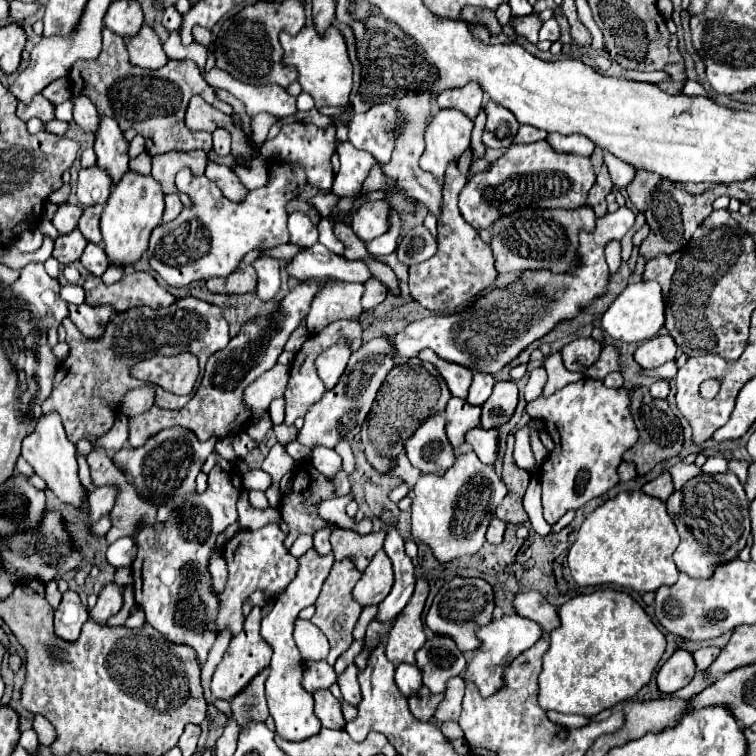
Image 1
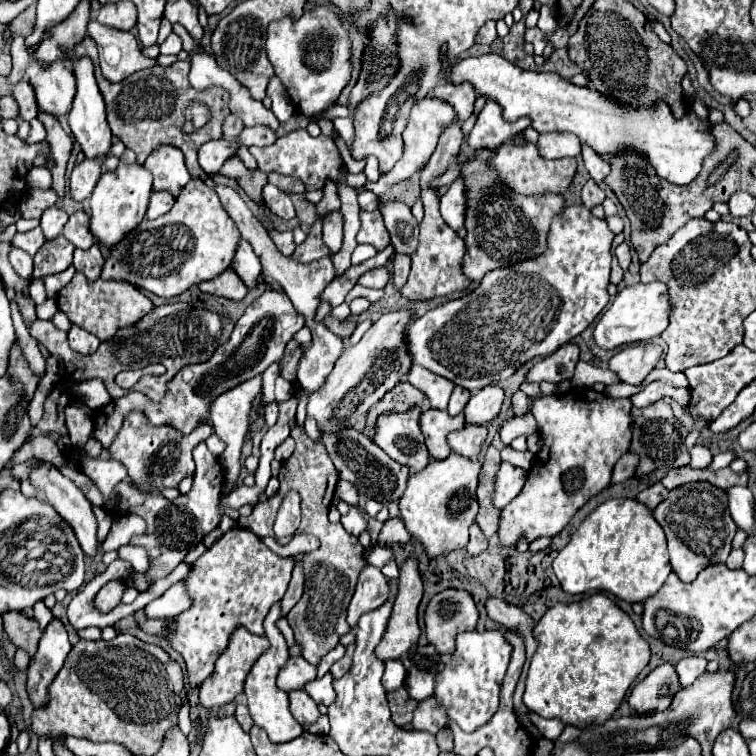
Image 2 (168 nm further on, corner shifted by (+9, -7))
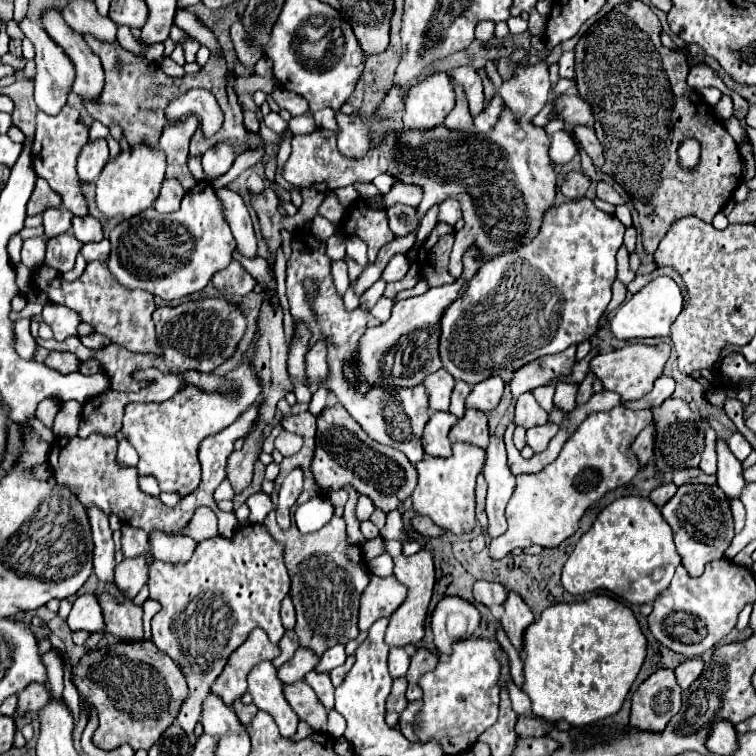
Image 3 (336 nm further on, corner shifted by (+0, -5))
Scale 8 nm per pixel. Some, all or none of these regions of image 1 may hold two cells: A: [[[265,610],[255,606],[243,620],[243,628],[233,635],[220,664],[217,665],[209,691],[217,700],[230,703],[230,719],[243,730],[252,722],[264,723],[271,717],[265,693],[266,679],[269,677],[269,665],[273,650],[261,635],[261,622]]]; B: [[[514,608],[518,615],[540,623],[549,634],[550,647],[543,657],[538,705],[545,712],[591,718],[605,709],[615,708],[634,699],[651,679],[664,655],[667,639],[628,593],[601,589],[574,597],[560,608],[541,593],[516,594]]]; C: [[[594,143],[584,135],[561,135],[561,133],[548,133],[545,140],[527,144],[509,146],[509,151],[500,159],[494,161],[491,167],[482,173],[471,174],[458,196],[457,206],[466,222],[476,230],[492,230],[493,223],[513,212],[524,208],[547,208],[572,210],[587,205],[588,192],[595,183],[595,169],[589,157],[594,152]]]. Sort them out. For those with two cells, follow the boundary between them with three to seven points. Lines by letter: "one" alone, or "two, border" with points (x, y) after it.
A: two, border (267, 669), (265, 668), (258, 673), (229, 702)
B: two, border (558, 608), (558, 625), (549, 634)
C: two, border (545, 141), (560, 152), (579, 154), (588, 158)

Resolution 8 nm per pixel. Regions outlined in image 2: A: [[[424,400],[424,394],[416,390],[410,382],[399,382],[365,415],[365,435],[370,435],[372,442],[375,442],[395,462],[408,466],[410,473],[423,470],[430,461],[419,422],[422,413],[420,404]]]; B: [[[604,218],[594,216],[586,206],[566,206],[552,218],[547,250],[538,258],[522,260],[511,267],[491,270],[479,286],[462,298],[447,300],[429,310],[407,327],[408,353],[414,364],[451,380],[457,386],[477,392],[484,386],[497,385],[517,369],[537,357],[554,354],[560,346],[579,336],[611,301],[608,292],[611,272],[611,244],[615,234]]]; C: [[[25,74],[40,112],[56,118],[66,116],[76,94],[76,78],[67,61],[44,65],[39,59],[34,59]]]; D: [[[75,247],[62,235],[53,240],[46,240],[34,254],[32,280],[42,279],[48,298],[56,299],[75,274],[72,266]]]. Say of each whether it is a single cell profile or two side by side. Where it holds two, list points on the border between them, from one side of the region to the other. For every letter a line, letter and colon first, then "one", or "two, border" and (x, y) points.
A: two, border (419, 404), (415, 404), (402, 412), (385, 411), (380, 413), (373, 421), (370, 435)
B: one
C: one
D: two, border (71, 266), (69, 265), (63, 271), (41, 278)

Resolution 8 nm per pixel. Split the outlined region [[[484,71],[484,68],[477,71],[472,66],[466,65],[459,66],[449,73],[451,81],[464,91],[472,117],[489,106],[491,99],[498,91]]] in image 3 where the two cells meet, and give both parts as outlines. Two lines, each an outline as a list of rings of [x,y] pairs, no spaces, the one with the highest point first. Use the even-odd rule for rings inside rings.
[[[459,66],[449,73],[451,81],[461,87],[465,99],[469,103],[469,112],[472,117],[480,114],[484,108],[483,78],[472,66]]]
[[[481,68],[481,70],[479,70],[479,74],[481,74],[481,77],[483,78],[482,82],[483,82],[483,94],[484,94],[484,108],[486,108],[487,106],[490,105],[490,101],[492,98],[494,98],[493,96],[495,96],[495,94],[497,94],[497,91],[493,82],[491,82],[491,80],[489,79],[489,77],[487,77],[488,75],[484,72],[484,68]]]

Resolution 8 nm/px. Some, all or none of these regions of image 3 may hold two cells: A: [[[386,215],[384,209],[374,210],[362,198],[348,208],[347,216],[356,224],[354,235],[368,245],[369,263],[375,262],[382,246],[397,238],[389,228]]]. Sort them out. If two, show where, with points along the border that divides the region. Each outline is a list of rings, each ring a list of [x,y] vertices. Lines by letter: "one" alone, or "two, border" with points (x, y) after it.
A: one

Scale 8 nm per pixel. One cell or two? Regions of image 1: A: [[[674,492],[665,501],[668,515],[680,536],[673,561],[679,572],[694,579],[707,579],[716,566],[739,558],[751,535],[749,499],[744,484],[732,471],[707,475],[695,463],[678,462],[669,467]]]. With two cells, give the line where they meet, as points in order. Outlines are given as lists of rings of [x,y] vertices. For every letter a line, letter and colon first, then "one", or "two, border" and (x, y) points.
A: two, border (701, 473), (690, 478), (678, 490), (674, 490)

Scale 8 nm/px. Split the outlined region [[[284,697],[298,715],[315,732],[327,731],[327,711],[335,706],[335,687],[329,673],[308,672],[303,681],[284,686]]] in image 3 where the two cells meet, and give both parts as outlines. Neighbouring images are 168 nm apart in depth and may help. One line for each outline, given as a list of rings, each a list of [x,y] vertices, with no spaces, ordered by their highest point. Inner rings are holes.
[[[308,672],[303,681],[314,689],[314,693],[318,696],[321,704],[325,706],[326,711],[334,709],[335,687],[332,685],[329,673]]]
[[[301,681],[285,685],[284,697],[298,715],[299,721],[310,724],[315,732],[327,731],[326,708],[308,683]]]

